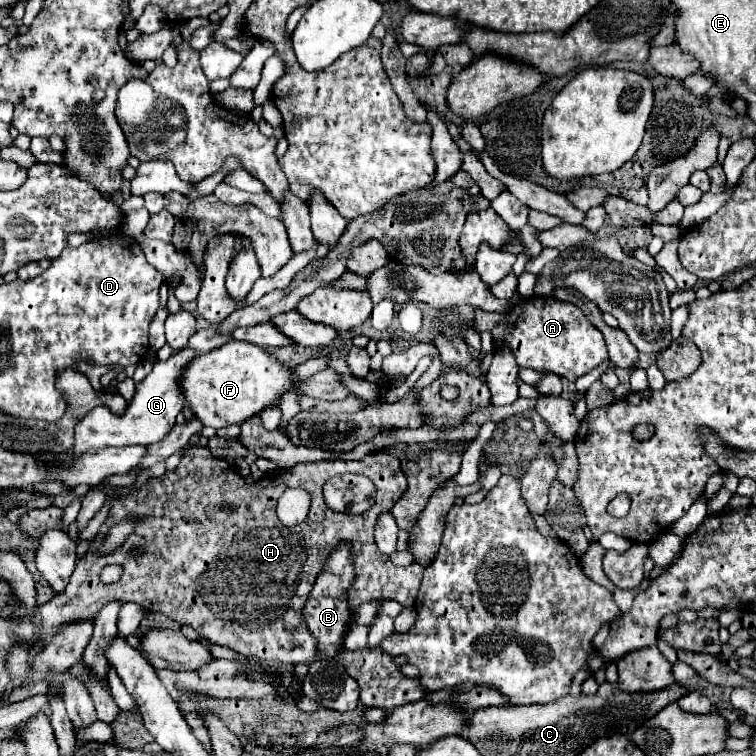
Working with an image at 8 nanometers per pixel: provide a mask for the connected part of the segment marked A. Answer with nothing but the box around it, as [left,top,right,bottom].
[473,297,607,381]

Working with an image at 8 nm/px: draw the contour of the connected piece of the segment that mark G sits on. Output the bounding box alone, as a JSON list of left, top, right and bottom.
[75,349,197,457]

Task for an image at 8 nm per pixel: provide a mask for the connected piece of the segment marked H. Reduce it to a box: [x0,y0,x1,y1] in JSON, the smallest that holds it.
[35,451,421,667]

